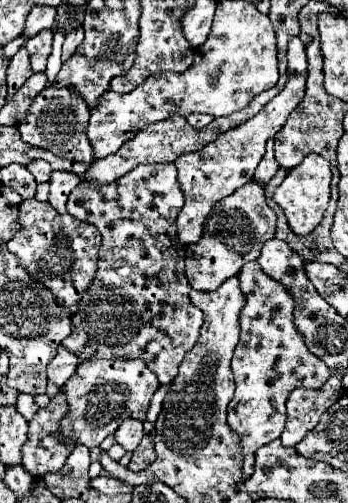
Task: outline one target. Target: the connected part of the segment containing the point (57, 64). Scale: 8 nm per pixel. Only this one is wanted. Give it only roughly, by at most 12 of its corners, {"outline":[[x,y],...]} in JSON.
{"outline":[[55,31],[53,53],[47,61],[47,83],[53,85],[61,69],[63,31]]}

